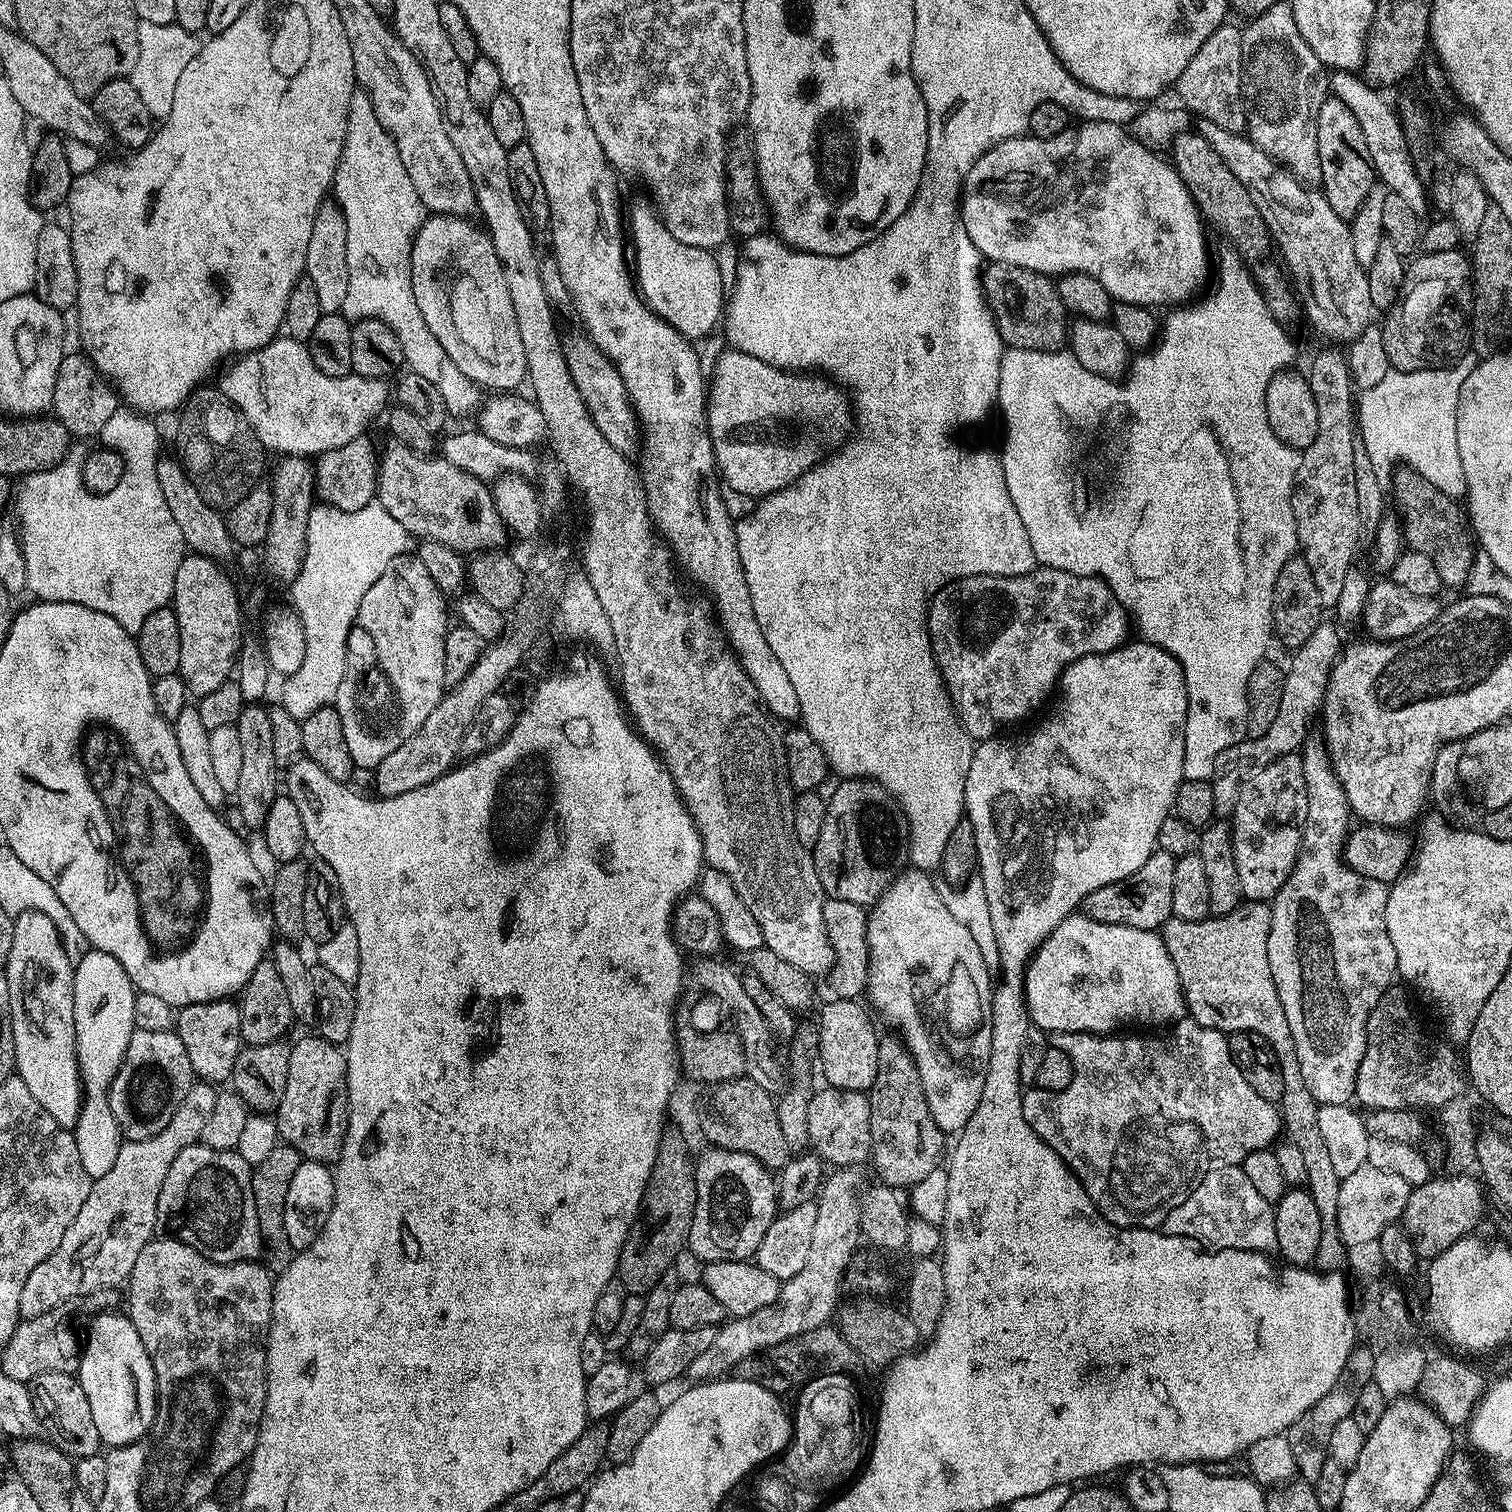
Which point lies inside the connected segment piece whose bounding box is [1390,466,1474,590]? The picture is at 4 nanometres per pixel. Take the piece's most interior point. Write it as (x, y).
(1433, 524)

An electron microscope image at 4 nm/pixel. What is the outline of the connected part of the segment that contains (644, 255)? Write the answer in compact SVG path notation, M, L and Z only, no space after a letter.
M651 203L636 204L632 213L627 213L626 228L630 233L630 244L636 247L636 260L634 256L634 283L639 291L640 299L648 305L650 311L662 317L671 328L678 330L683 336L697 338L704 336L712 327L719 325L722 313L726 308L726 284L724 276L720 273L720 264L715 260L713 253L706 248L686 246L670 234L663 220L654 211Z

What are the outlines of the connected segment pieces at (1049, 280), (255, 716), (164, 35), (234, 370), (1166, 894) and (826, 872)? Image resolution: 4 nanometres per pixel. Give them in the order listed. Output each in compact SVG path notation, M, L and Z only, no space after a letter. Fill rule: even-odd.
M989 263L983 269L980 284L984 287L984 300L992 311L998 334L1008 348L1042 350L1056 354L1070 340L1070 314L1058 298L1053 277L1009 264Z
M249 703L235 722L238 739L242 746L242 767L238 790L234 793L234 807L242 810L244 828L263 829L266 814L270 814L270 806L274 806L278 789L276 789L276 771L278 765L274 756L273 727L270 726L268 708L259 703Z
M140 21L138 26L138 62L134 62L131 74L134 90L142 97L146 110L157 121L164 121L174 107L174 90L178 87L178 78L182 70L200 53L201 37L194 32L182 30L178 23L159 24L158 22Z
M287 334L277 335L257 352L245 352L235 362L227 365L228 373L218 381L218 387L228 401L250 422L260 444L269 453L280 452L281 457L302 456L319 458L326 450L346 446L354 438L365 435L368 423L385 411L390 400L390 384L387 379L375 380L365 376L327 376L314 366L303 340L292 340Z
M1159 850L1152 852L1150 858L1146 858L1143 866L1134 874L1118 882L1110 882L1102 886L1102 890L1094 890L1094 894L1086 897L1082 905L1083 915L1094 922L1130 926L1147 932L1163 929L1164 923L1173 919L1175 865L1175 856Z
M844 778L826 800L826 818L818 842L810 849L827 899L871 906L899 876L908 862L908 820L900 804L878 782Z

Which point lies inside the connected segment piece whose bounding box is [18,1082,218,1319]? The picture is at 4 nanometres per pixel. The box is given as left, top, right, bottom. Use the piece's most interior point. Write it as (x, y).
(117, 1219)

